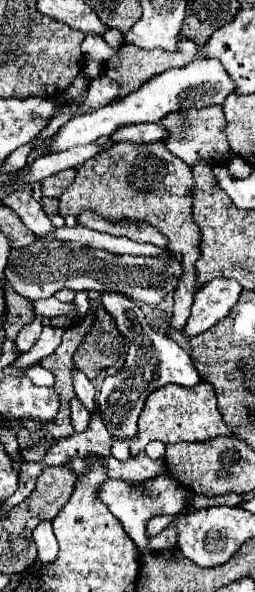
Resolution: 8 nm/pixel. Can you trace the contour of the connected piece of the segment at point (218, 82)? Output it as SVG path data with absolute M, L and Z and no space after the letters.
M195 58L183 68L171 68L159 76L153 76L151 80L143 82L135 92L95 110L89 114L79 114L73 120L69 120L61 130L59 136L51 142L53 152L79 146L79 144L91 144L99 138L111 138L111 134L117 128L131 126L131 124L143 124L143 122L159 122L167 114L175 110L187 110L187 108L205 108L223 104L225 98L235 92L235 82L229 78L227 70L221 66L215 58Z

